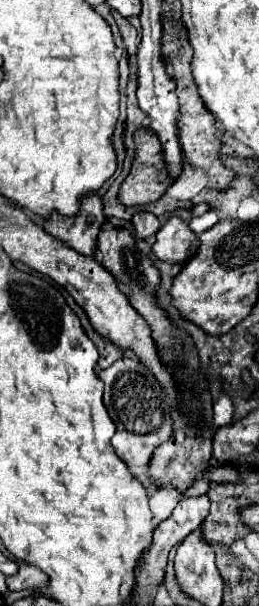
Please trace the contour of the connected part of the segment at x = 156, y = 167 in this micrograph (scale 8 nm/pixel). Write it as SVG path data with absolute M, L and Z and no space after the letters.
M141 127L135 131L135 145L137 145L137 155L131 173L127 175L119 191L121 203L129 207L157 201L173 183L157 135Z

